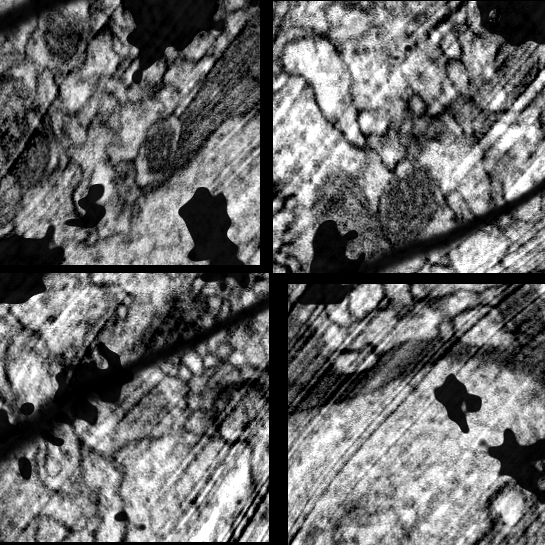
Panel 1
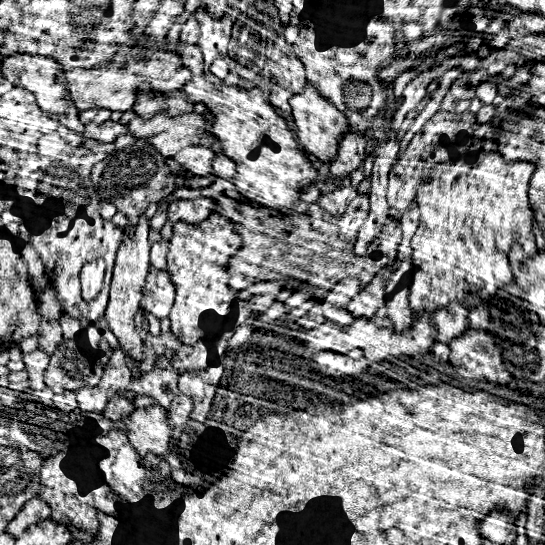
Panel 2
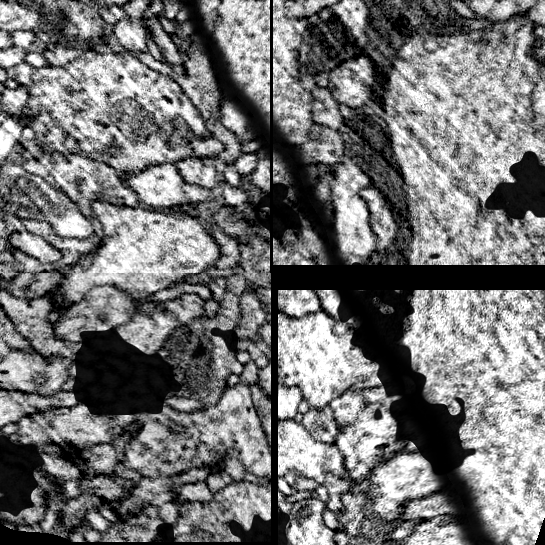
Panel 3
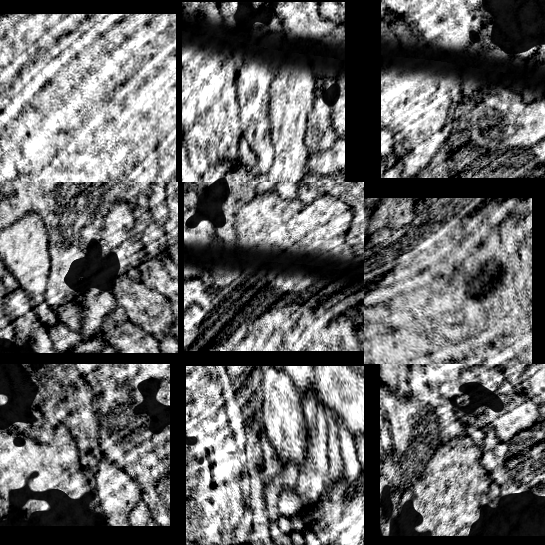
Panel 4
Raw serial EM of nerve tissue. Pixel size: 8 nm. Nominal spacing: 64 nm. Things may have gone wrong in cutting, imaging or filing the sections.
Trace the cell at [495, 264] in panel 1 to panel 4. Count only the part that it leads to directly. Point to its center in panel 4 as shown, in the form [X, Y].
[419, 88]

